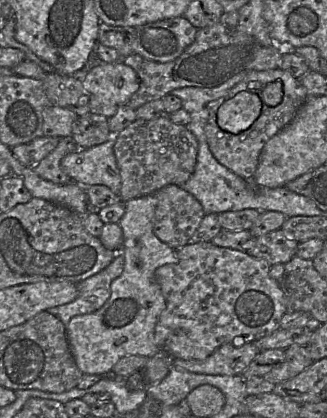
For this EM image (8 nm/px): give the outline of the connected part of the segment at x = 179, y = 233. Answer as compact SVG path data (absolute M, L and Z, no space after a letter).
M168 185L155 192L157 206L153 232L164 243L178 250L189 243L205 215L201 203L180 185Z

